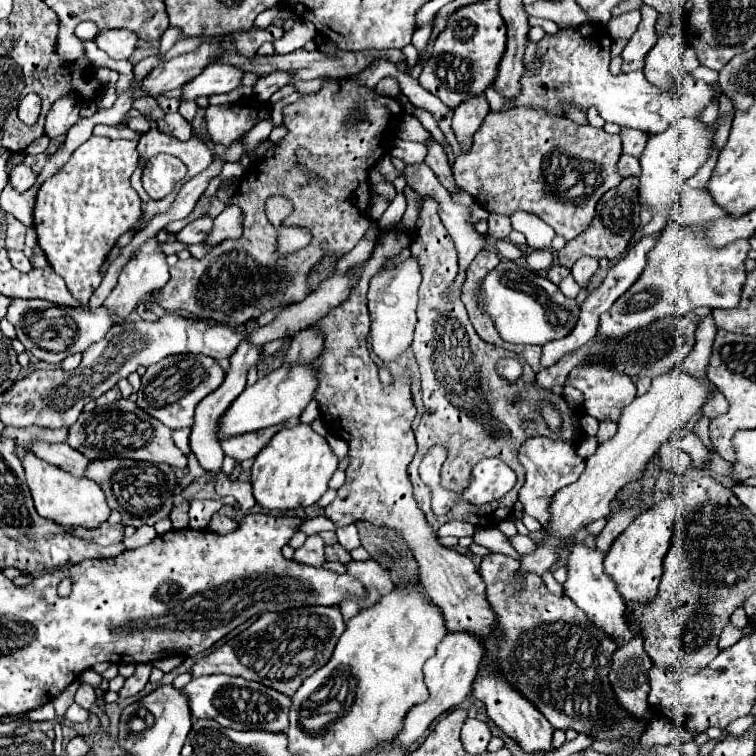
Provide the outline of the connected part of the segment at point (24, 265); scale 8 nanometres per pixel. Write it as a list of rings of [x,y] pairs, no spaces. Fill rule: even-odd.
[[[8,251],[8,255],[10,255],[10,261],[12,261],[12,267],[18,269],[20,273],[28,273],[32,269],[28,257],[22,251]]]

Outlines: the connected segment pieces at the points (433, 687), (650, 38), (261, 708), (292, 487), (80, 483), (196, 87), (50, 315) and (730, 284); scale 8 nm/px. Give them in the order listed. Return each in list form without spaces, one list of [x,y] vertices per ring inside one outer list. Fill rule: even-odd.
[[[466,631],[448,633],[444,637],[444,641],[438,645],[436,655],[430,657],[426,661],[426,665],[424,665],[424,683],[426,683],[426,687],[430,691],[430,697],[424,703],[416,705],[412,709],[412,713],[406,715],[406,719],[404,719],[404,731],[392,743],[384,743],[376,751],[390,749],[394,745],[412,747],[426,733],[426,729],[430,727],[430,723],[436,717],[440,717],[442,713],[446,713],[452,707],[458,707],[466,699],[466,695],[470,693],[470,689],[472,689],[472,683],[476,679],[478,665],[480,665],[482,657],[484,657],[484,647],[482,647],[480,639],[474,633],[466,633]]]
[[[642,5],[640,9],[642,13],[642,21],[638,25],[636,35],[628,41],[628,45],[622,51],[622,73],[630,73],[630,71],[638,71],[644,67],[644,59],[648,55],[648,51],[652,49],[652,43],[656,43],[656,19],[658,13],[648,7]]]
[[[208,675],[192,679],[180,691],[188,697],[190,713],[196,719],[214,719],[222,727],[236,731],[284,731],[288,727],[290,697],[280,695],[278,691],[272,691],[256,681],[230,675]]]
[[[296,425],[278,431],[272,441],[256,455],[252,465],[252,493],[256,503],[268,511],[292,511],[314,505],[328,489],[328,479],[336,471],[336,455],[324,437],[312,431],[310,425]]]
[[[26,455],[22,459],[24,471],[26,471],[26,483],[32,493],[36,511],[40,517],[50,519],[62,527],[84,527],[84,529],[96,529],[100,523],[104,523],[110,515],[110,507],[106,505],[104,491],[98,483],[92,483],[84,477],[72,477],[66,471],[60,471],[58,467],[52,467],[50,463],[44,463],[42,459],[36,459],[36,455]]]
[[[212,63],[208,65],[196,79],[182,87],[184,101],[194,101],[196,97],[204,95],[210,97],[214,93],[230,93],[242,85],[244,71],[230,65],[230,63]]]
[[[12,299],[12,305],[8,307],[8,321],[16,327],[18,341],[40,361],[58,365],[62,359],[66,359],[72,353],[84,353],[92,343],[100,341],[106,331],[112,327],[112,315],[104,311],[102,307],[90,311],[90,309],[74,309],[74,307],[60,307],[48,301],[40,299]]]
[[[670,221],[658,235],[656,245],[648,253],[646,267],[638,281],[600,317],[598,333],[608,339],[622,339],[630,331],[646,327],[664,315],[686,315],[696,307],[732,309],[740,303],[742,287],[746,281],[744,261],[748,259],[748,239],[732,241],[716,247],[706,239],[708,223],[684,225]]]

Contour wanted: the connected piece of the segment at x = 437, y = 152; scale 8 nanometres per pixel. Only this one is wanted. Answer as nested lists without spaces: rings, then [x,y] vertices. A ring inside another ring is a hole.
[[[430,141],[430,143],[428,143],[428,155],[426,155],[424,163],[436,173],[436,177],[440,179],[440,183],[442,183],[450,193],[454,193],[454,191],[458,189],[458,185],[456,185],[456,181],[454,181],[454,177],[452,177],[452,167],[450,167],[448,157],[446,157],[446,153],[444,153],[444,149],[442,149],[440,143],[436,143],[436,141]]]

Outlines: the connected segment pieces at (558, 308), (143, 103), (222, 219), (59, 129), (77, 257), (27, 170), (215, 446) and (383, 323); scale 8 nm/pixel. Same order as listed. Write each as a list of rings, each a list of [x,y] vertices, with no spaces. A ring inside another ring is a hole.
[[[502,259],[496,271],[490,271],[484,277],[478,297],[484,311],[492,315],[500,335],[510,343],[546,345],[550,341],[564,339],[572,333],[580,313],[578,301],[564,297],[558,285],[508,259]]]
[[[148,95],[138,97],[138,99],[134,101],[134,109],[138,109],[138,111],[146,113],[146,115],[148,115],[150,119],[154,119],[154,121],[158,121],[158,119],[162,119],[162,117],[164,117],[164,111],[160,109],[158,101],[156,101],[154,97],[148,97]]]
[[[230,205],[214,219],[214,227],[208,233],[208,237],[204,239],[204,243],[216,245],[228,237],[240,239],[240,235],[242,235],[242,211],[238,205]]]
[[[64,97],[62,101],[54,103],[52,111],[46,117],[46,135],[50,139],[60,137],[60,135],[66,135],[68,129],[72,125],[76,125],[76,121],[80,119],[80,115],[78,115],[80,105],[82,103],[76,97]]]
[[[92,135],[72,153],[60,173],[46,179],[38,191],[34,207],[38,245],[44,249],[52,269],[64,277],[72,295],[84,305],[102,281],[98,269],[110,249],[122,233],[140,221],[140,197],[130,185],[130,175],[136,167],[136,141]]]
[[[20,163],[20,165],[16,165],[14,167],[14,171],[12,171],[12,177],[10,177],[10,183],[14,185],[14,189],[16,191],[20,191],[20,193],[24,193],[24,191],[28,191],[34,183],[36,183],[36,171],[32,169],[32,167],[28,167],[28,165],[24,165],[24,163]]]
[[[244,343],[244,347],[240,347],[240,351],[236,351],[236,355],[232,355],[232,359],[230,359],[230,371],[226,373],[224,383],[216,391],[212,391],[212,395],[204,397],[200,401],[200,405],[196,407],[196,417],[194,417],[194,425],[192,425],[192,433],[190,433],[190,449],[198,457],[200,467],[206,473],[210,473],[212,477],[216,477],[216,473],[222,467],[222,459],[224,459],[224,451],[220,447],[220,435],[218,435],[220,419],[232,405],[232,399],[236,399],[246,389],[246,373],[252,365],[258,363],[258,359],[260,359],[260,349],[252,347],[252,343]]]
[[[408,257],[402,263],[382,269],[370,279],[368,289],[368,313],[372,321],[372,347],[378,359],[384,363],[394,361],[400,357],[412,343],[414,325],[416,325],[416,305],[418,305],[418,287],[420,287],[422,275],[416,257]]]

